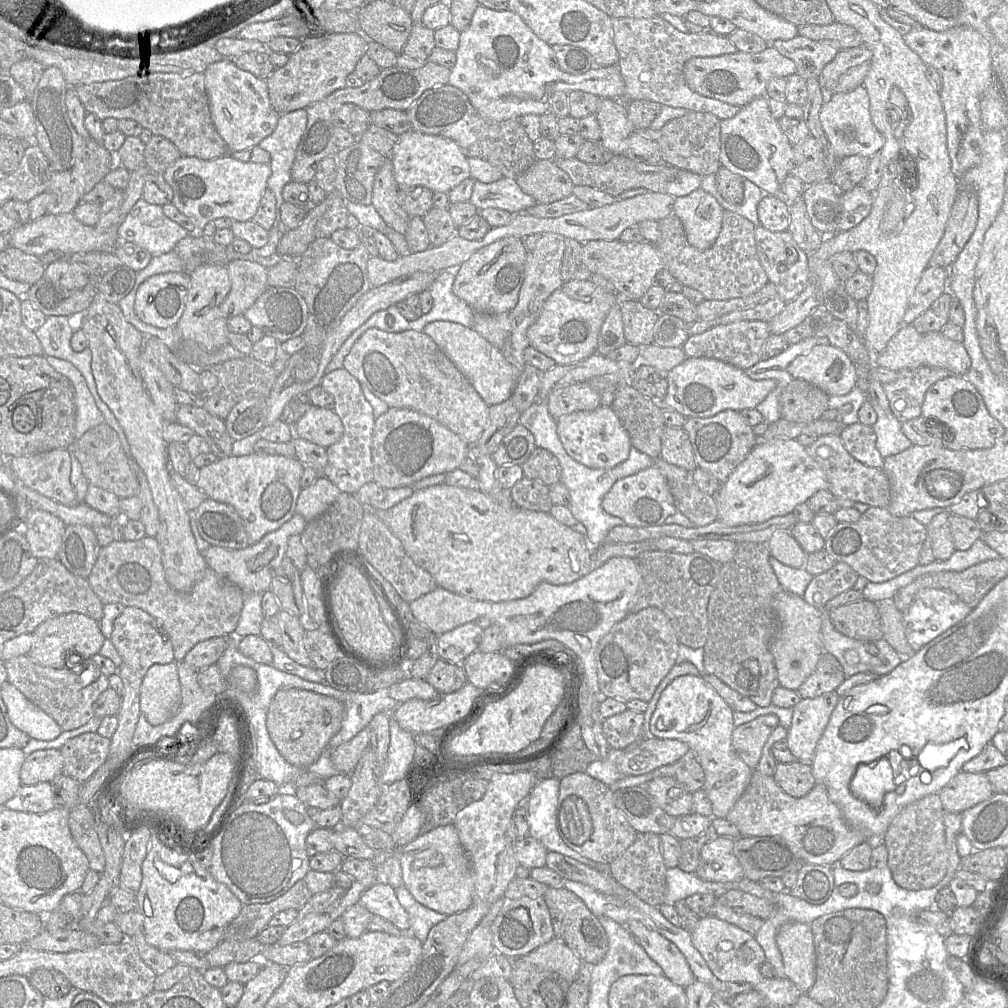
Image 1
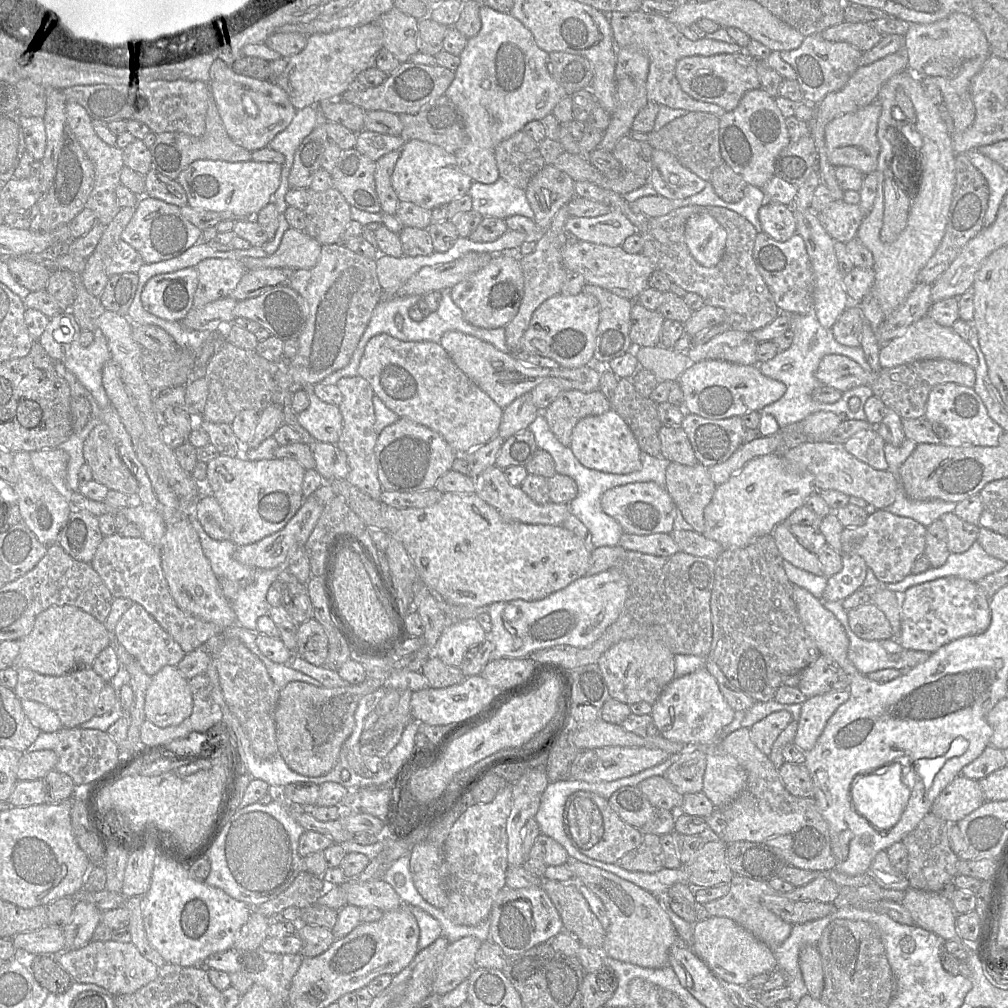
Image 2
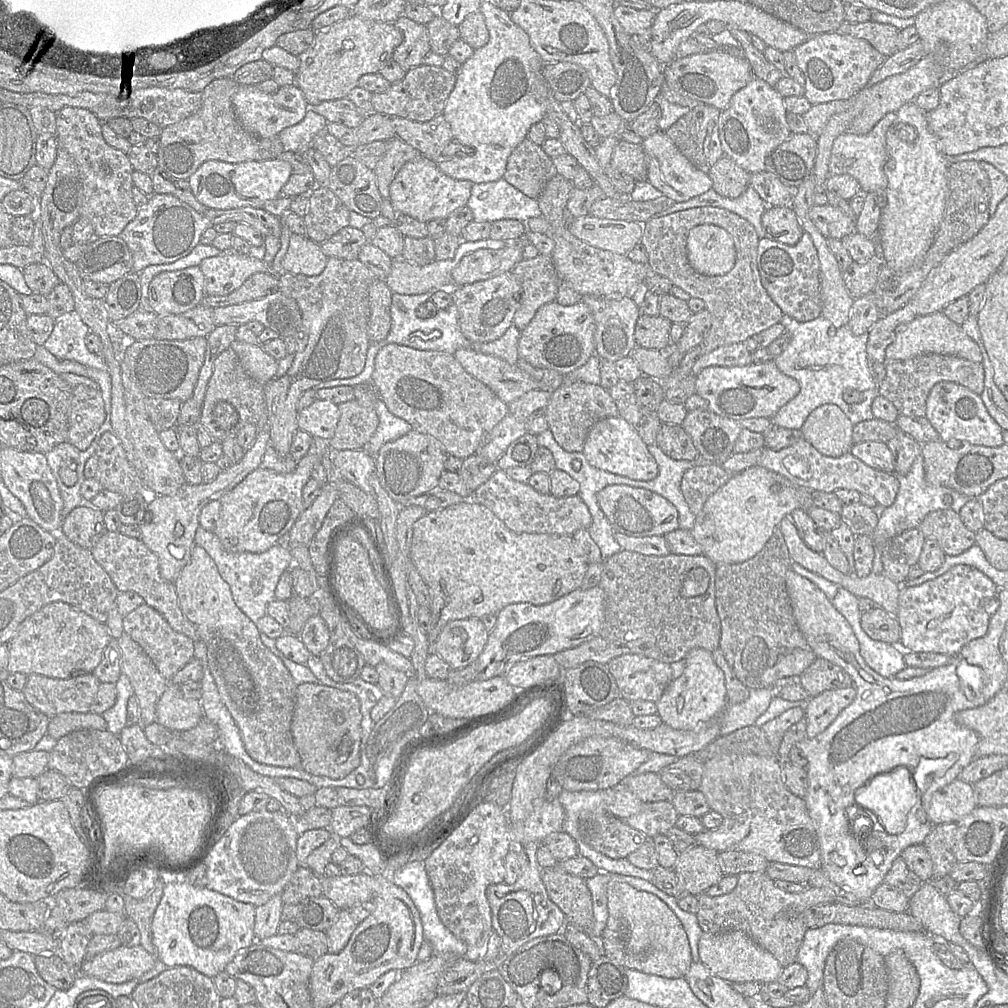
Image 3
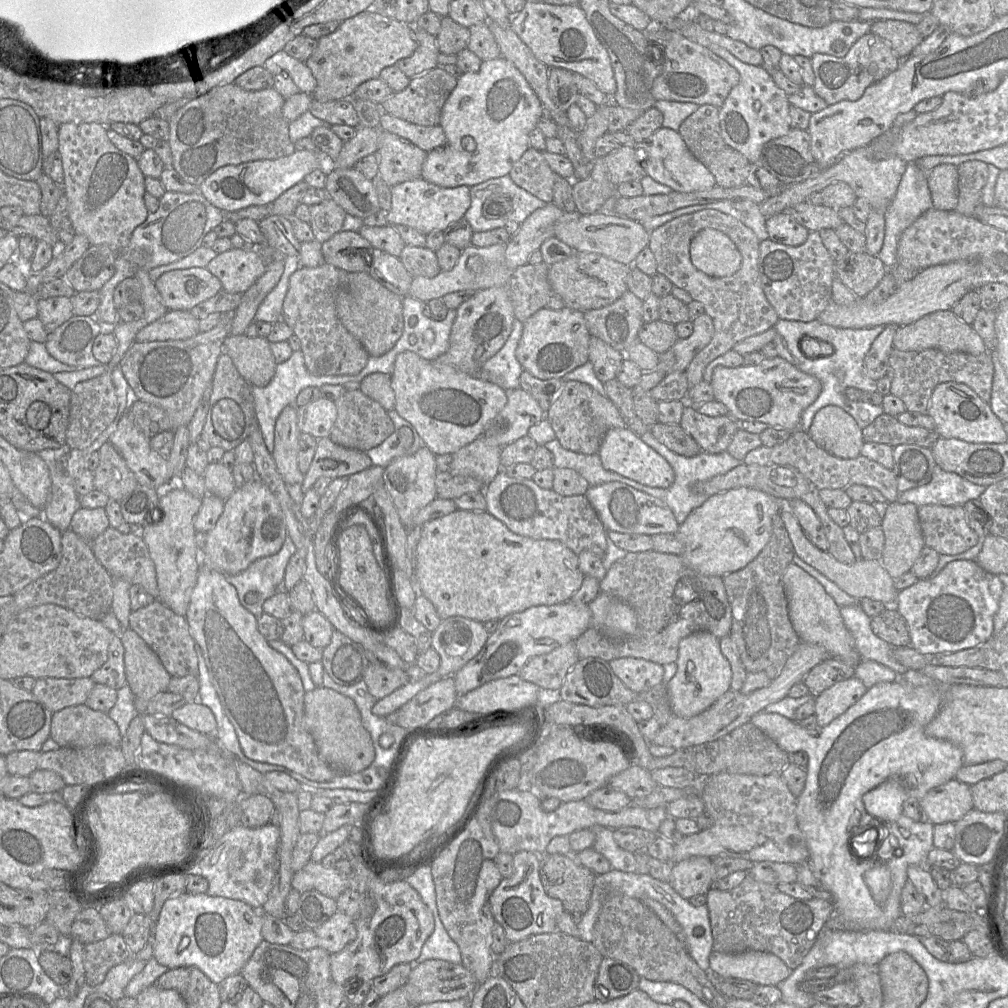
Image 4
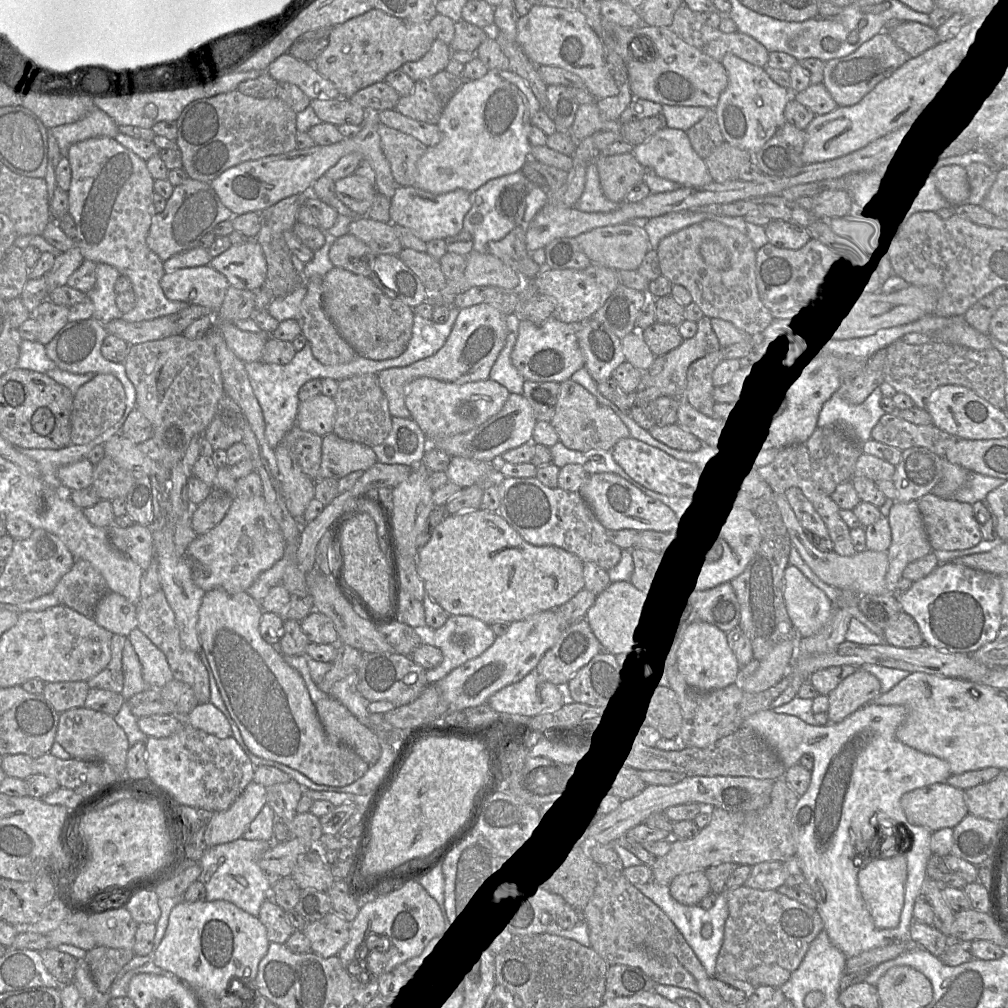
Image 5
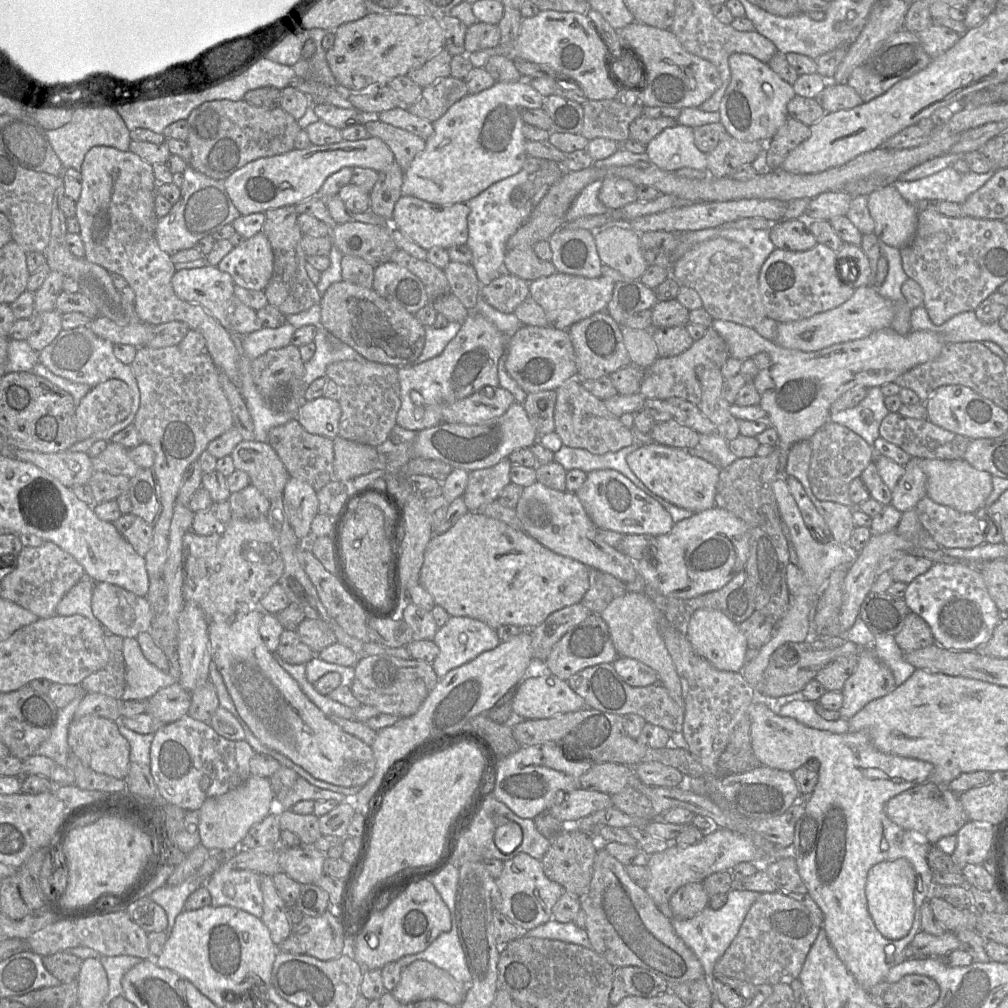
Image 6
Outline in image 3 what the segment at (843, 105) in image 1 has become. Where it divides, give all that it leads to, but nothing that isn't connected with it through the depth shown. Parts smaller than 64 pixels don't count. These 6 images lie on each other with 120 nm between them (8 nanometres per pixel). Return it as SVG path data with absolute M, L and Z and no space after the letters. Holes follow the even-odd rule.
M895 112L887 113L867 134L851 132L840 134L833 142L829 160L829 176L848 174L858 181L862 192L865 194L885 190L888 183L883 171L883 166L887 161L886 132L896 117Z

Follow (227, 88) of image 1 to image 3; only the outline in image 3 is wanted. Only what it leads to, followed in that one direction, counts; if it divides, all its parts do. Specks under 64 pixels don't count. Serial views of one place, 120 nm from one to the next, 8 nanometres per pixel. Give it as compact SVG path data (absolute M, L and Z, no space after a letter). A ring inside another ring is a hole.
M295 84L280 87L275 93L266 93L256 86L239 85L232 97L235 116L249 132L261 137L278 136L283 129L300 122L309 105L303 92Z

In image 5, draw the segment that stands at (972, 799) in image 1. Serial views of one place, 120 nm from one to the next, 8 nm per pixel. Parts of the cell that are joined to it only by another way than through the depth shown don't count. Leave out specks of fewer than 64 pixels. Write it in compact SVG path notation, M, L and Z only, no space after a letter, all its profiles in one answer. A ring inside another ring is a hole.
M947 782L905 793L900 800L906 818L931 832L954 828L968 814L964 791Z

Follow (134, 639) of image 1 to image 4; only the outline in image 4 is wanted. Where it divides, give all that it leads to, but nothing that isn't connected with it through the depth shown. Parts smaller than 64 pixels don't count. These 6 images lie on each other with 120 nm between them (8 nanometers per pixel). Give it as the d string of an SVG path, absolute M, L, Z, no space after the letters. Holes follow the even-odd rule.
M160 600L136 611L129 616L129 628L135 631L157 654L171 677L195 675L198 677L198 658L195 652L195 640L190 634L189 625L184 616L175 614Z

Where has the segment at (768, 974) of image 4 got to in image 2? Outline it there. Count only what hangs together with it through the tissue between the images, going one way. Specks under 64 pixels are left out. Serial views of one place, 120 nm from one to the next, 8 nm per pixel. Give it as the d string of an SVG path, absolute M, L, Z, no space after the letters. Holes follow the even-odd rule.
M727 917L697 920L693 924L691 949L718 979L727 983L746 985L751 978L777 969L773 949Z

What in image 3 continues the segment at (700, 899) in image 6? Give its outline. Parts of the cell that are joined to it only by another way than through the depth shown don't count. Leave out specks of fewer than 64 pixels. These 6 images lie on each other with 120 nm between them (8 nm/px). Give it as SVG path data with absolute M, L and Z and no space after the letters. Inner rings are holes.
M695 844L680 853L674 867L685 894L699 896L717 884L724 876L719 861L719 853Z

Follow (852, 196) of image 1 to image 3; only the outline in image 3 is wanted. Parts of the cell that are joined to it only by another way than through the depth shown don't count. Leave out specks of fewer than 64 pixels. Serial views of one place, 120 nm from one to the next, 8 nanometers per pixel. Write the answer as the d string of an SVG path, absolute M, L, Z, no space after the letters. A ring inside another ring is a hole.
M830 204L814 205L809 215L814 225L826 238L841 240L856 231L856 221Z

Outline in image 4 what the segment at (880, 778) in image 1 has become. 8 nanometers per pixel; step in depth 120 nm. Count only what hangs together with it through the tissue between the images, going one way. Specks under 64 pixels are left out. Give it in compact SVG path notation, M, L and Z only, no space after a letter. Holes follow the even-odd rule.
M890 779L862 797L864 807L879 822L894 822L903 812L908 791L901 779Z

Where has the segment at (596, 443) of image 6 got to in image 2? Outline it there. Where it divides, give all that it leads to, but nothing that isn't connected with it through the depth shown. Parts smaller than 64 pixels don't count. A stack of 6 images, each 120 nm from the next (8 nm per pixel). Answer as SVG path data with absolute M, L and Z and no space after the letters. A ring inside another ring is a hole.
M600 389L591 392L566 390L545 409L544 417L558 441L566 447L571 444L573 428L587 416L597 416L611 409L611 402Z

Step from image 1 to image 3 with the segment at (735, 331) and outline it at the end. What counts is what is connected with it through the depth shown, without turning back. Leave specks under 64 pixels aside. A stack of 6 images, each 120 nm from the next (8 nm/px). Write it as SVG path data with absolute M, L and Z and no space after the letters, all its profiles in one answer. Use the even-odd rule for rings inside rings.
M743 342L723 345L715 350L699 356L695 361L692 374L699 374L704 368L712 365L745 366L752 363L752 352Z

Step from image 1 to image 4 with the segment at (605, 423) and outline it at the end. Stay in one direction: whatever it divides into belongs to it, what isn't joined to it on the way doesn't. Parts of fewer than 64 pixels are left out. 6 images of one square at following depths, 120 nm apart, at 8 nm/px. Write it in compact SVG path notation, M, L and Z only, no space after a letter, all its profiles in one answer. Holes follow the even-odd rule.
M628 427L607 431L598 455L606 470L616 472L645 486L668 488L675 480L675 473L669 462Z

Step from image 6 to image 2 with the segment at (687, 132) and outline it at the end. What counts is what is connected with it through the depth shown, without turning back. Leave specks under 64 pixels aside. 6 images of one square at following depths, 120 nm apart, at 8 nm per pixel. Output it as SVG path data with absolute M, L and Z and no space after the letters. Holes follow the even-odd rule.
M654 149L650 184L671 200L682 200L701 192L707 181L684 167L672 154Z

